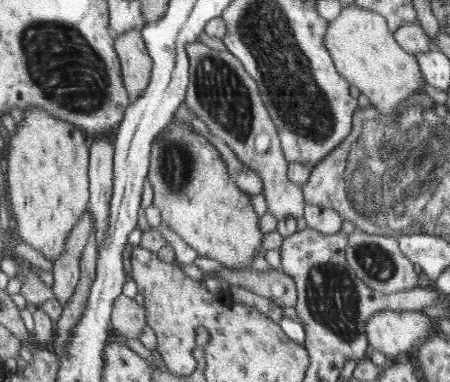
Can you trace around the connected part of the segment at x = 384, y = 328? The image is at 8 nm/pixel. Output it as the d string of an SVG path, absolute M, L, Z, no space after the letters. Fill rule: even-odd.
M378 311L366 323L370 346L383 352L390 362L406 350L415 350L434 333L434 318L420 311Z

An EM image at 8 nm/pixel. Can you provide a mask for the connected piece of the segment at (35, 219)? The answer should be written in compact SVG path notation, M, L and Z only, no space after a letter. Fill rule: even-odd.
M31 105L24 111L25 122L17 125L6 148L6 180L10 205L17 222L19 241L36 248L46 261L54 263L66 250L66 238L88 208L88 148L84 134L74 124L57 120L44 110Z

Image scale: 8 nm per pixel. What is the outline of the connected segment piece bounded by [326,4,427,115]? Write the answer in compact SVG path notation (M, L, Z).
M354 4L344 7L341 14L338 14L338 17L330 22L326 33L326 46L334 64L336 64L337 71L347 81L350 81L350 84L356 88L357 93L367 96L371 106L382 112L382 115L392 115L406 98L424 92L424 84L427 82L422 77L422 71L416 56L405 52L398 45L395 37L392 36L388 22L379 13L356 7Z

